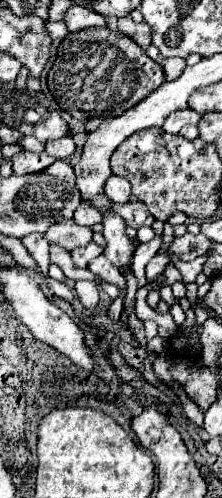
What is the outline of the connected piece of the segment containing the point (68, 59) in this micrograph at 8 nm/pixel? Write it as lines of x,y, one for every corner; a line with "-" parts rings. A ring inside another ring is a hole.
88,27
76,33
68,33
58,45
56,59
48,71
48,89
58,105
74,119
110,119
132,109
136,103
146,99
150,91
164,83
162,67
152,61
130,37
110,27

